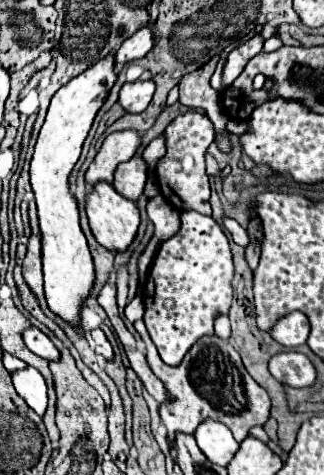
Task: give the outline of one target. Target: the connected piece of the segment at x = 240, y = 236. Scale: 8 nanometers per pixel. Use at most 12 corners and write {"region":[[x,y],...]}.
{"region":[[224,217],[224,225],[230,231],[236,245],[246,247],[250,237],[234,219]]}

